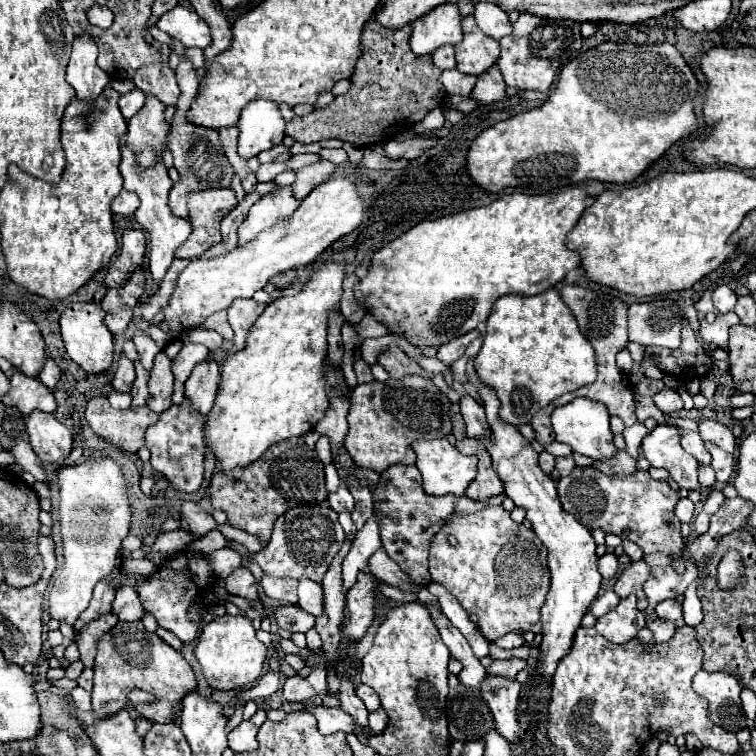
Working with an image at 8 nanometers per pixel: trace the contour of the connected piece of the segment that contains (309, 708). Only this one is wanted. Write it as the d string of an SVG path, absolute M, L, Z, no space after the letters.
M306 703L304 711L316 717L318 729L320 729L322 735L332 735L332 733L338 733L338 731L342 731L342 733L354 731L354 719L350 719L350 715L346 715L340 707L330 709L330 707Z

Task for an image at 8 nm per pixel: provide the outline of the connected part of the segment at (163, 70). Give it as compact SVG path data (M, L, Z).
M168 63L142 65L132 79L144 93L158 97L166 105L176 105L180 89L174 77L174 69Z

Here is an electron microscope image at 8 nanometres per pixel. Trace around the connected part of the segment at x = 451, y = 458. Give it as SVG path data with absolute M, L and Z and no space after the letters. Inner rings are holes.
M446 437L434 439L434 441L418 441L414 443L414 453L416 453L416 467L420 469L424 477L424 491L426 495L464 495L466 487L472 483L476 475L476 457L466 457L462 455Z

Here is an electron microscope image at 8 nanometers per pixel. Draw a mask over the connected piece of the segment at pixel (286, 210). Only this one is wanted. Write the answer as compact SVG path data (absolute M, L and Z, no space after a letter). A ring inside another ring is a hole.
M276 187L276 191L264 195L258 203L252 205L248 217L238 227L238 245L246 245L248 239L254 239L260 231L272 227L278 219L298 209L300 203L302 201L294 197L290 187Z

